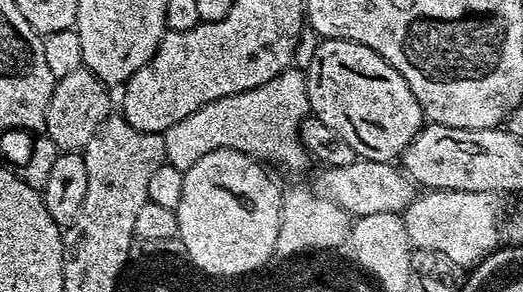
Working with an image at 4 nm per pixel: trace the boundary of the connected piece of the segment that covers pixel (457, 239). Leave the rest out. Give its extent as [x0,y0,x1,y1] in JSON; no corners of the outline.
[403,189,501,267]

